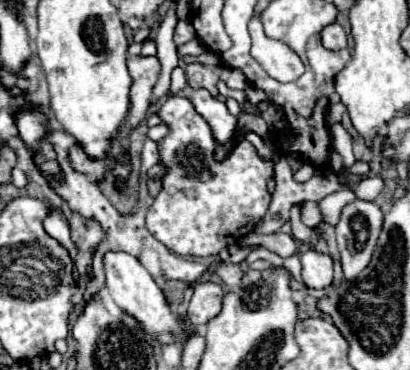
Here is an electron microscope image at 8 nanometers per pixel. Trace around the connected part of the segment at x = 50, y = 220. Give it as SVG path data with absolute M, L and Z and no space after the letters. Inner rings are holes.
M58 206L52 208L52 210L48 212L48 216L44 218L44 230L46 230L48 236L52 236L54 240L58 240L60 246L64 246L64 248L68 250L68 254L70 254L70 258L72 258L72 262L74 262L74 258L76 258L76 244L74 244L72 238L70 238L70 226L68 226L68 222L64 220L62 214L64 214L62 208L58 208Z

